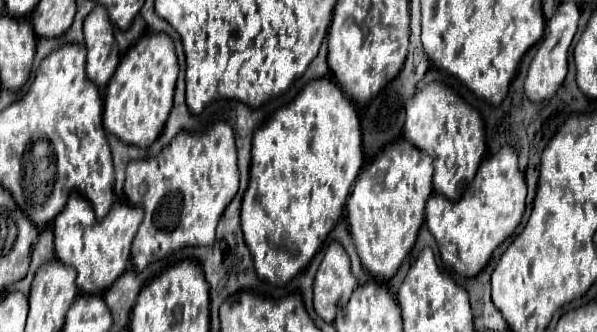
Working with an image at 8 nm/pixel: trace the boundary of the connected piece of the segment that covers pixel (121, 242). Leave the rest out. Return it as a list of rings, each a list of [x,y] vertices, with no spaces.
[[[70,192],[66,206],[52,220],[52,230],[54,230],[56,258],[76,270],[78,274],[76,286],[80,292],[102,294],[114,284],[114,280],[122,274],[122,270],[126,270],[130,262],[130,244],[142,222],[142,216],[144,216],[142,206],[116,202],[112,204],[110,212],[98,222],[88,200],[82,198],[78,192]]]

